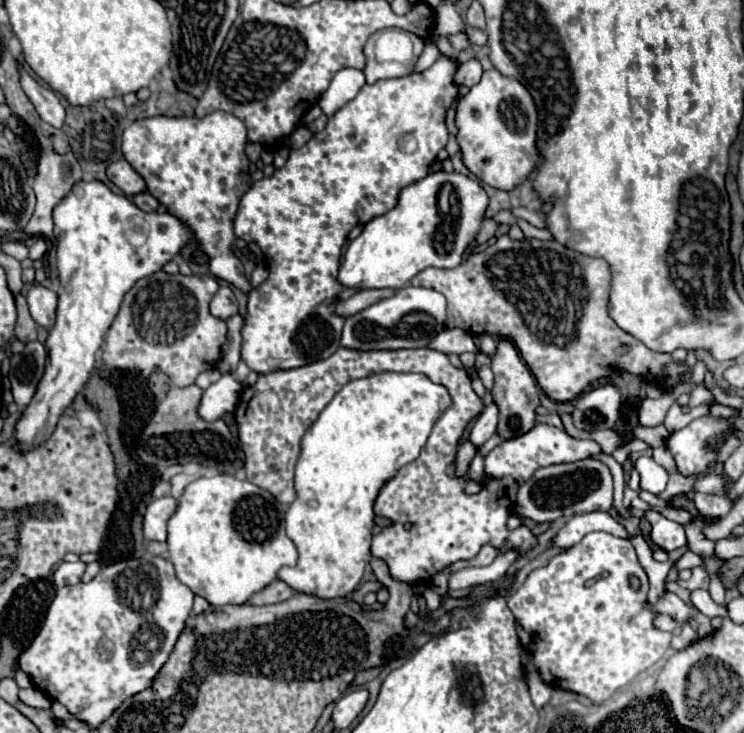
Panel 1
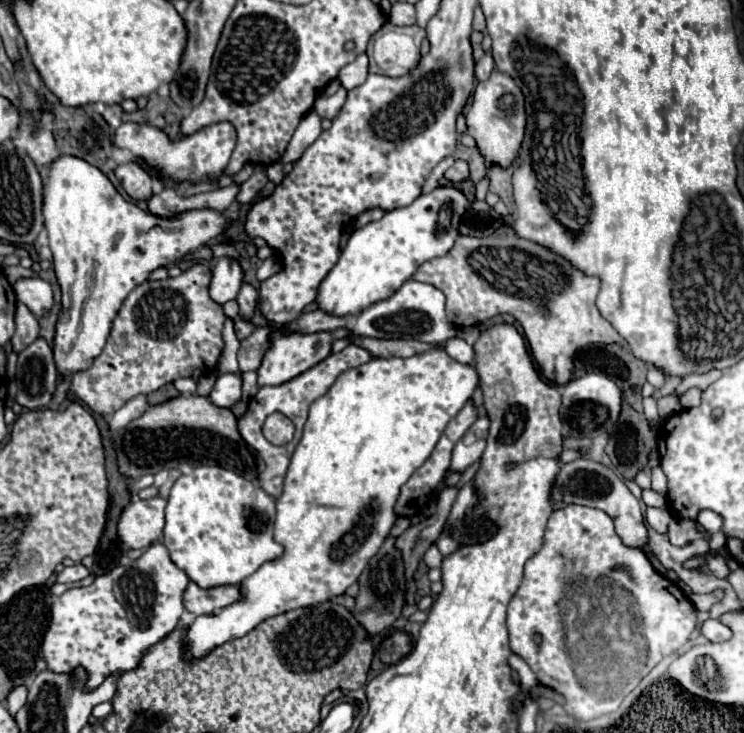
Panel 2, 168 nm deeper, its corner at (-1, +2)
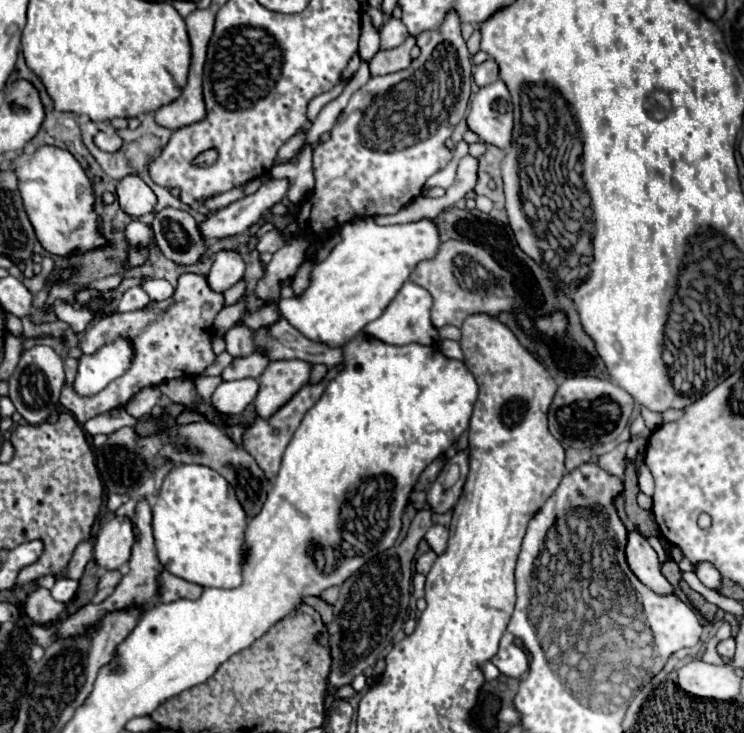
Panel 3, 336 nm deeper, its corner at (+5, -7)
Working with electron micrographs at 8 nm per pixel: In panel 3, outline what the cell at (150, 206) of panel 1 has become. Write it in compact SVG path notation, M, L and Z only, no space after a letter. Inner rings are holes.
M164 208L162 212L154 214L152 228L156 242L168 260L178 266L194 266L202 262L206 240L202 238L196 220L188 212Z

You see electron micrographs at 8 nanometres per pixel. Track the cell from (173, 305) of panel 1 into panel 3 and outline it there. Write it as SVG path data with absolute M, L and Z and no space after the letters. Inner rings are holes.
M184 274L178 280L178 288L170 300L164 302L152 302L150 308L138 310L138 312L126 312L126 314L114 314L108 318L98 320L86 334L82 336L82 352L96 352L100 344L106 344L108 340L114 340L116 336L128 336L134 344L134 360L132 366L124 376L110 382L102 392L90 398L76 396L72 392L72 380L76 376L76 364L78 360L66 358L64 370L66 370L66 384L62 388L60 404L80 422L88 422L90 418L110 412L114 408L126 406L128 400L138 394L142 388L148 386L160 386L166 380L172 378L192 378L200 374L204 368L208 368L216 356L212 352L212 322L220 308L224 306L224 296L220 292L214 292L206 276L202 274Z

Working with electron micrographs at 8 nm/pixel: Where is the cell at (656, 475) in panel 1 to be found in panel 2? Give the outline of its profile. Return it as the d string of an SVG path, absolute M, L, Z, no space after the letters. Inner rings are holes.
M660 465L652 467L652 489L654 489L656 493L664 495L664 497L666 497L666 493L668 493L668 479L666 479L666 475L664 475L664 471L662 471Z

